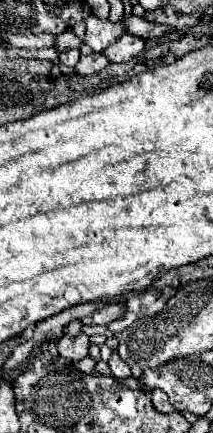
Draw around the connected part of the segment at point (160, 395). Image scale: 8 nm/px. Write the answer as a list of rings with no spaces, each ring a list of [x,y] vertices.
[[[153,389],[151,391],[151,401],[153,401],[153,407],[159,409],[161,413],[173,413],[175,411],[175,407],[169,401],[169,397],[161,389]]]

